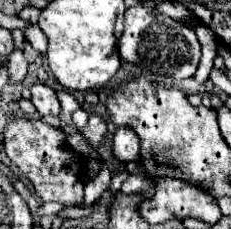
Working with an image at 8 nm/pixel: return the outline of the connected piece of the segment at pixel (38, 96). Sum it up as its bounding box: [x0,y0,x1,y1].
[30,83,60,117]

